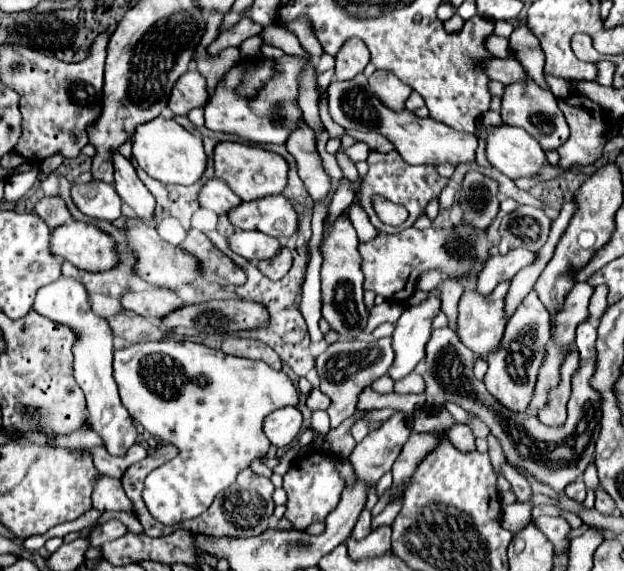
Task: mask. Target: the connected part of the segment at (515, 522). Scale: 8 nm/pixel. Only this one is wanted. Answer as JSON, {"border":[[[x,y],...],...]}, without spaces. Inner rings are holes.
{"border":[[[536,494],[527,503],[514,502],[502,507],[501,525],[503,528],[516,533],[522,530],[531,520],[532,509],[540,504],[558,506],[553,499],[543,494]]]}

